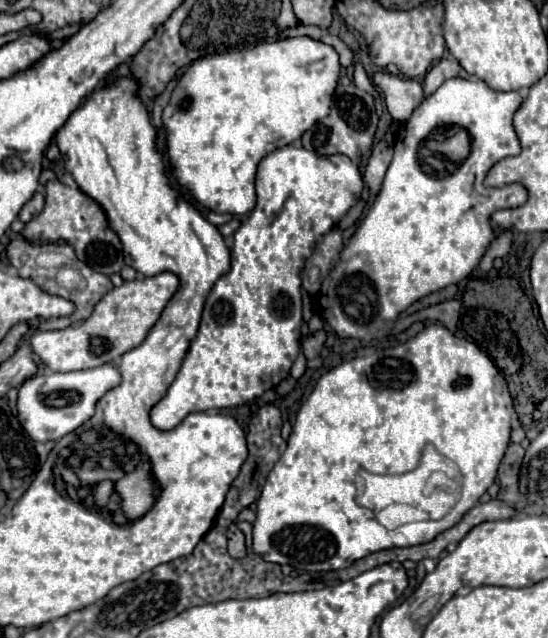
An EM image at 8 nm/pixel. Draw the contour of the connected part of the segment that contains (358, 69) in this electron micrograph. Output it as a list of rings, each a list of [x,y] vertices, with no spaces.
[[[359,62],[355,64],[355,76],[353,76],[353,78],[355,78],[355,84],[357,84],[357,86],[359,86],[361,90],[365,88],[365,90],[367,90],[367,92],[371,92],[371,94],[375,96],[375,100],[377,100],[377,90],[375,90],[375,86],[373,86],[373,82],[369,80],[369,76],[367,76],[367,72],[365,72],[365,68],[363,68],[363,66],[359,64]]]

